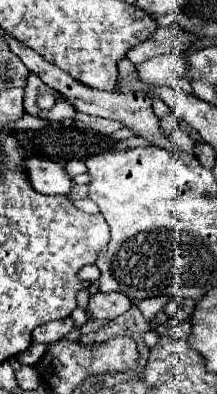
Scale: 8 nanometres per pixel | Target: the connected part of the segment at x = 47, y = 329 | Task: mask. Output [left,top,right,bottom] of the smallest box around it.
[34,318,76,342]

